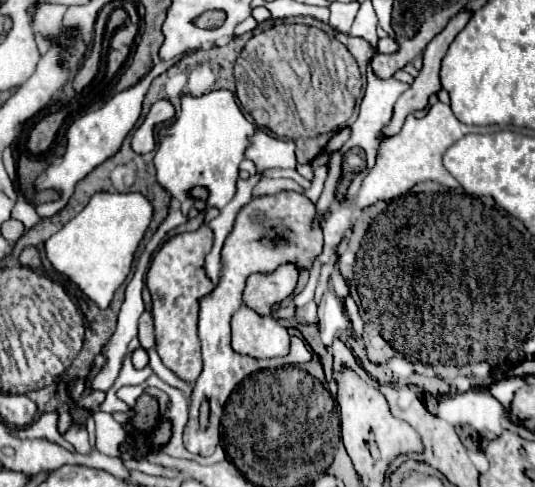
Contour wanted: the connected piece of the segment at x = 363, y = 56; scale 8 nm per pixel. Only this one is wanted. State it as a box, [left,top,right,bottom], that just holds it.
[325,25,375,75]

